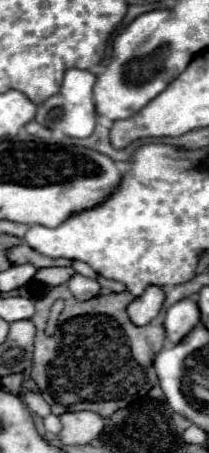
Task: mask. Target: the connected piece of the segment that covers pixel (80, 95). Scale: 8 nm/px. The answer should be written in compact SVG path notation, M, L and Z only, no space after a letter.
M70 68L64 72L64 82L60 86L60 92L50 96L48 100L44 100L38 110L36 110L36 122L40 122L46 128L52 130L60 130L66 136L72 138L88 138L94 130L96 124L96 110L94 110L94 102L92 102L92 88L94 88L96 76L90 74L88 70L78 70L78 68Z

